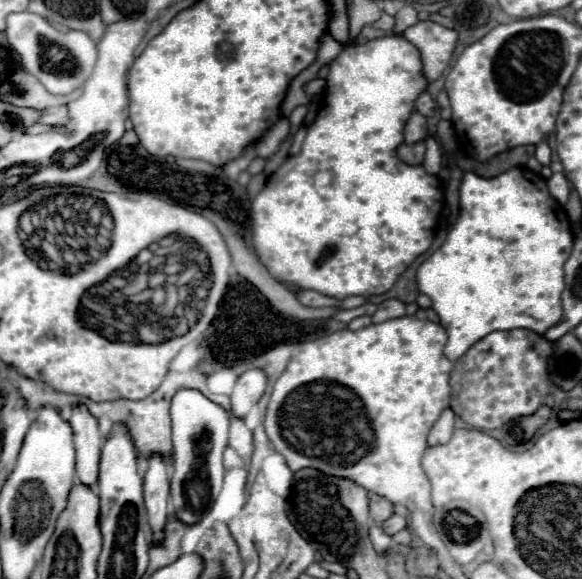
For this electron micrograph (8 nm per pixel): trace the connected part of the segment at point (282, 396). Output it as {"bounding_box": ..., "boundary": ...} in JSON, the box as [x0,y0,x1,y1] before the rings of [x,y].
{"bounding_box":[265,315,453,559],"boundary":[[[409,315],[359,331],[343,329],[329,337],[299,341],[285,373],[273,387],[265,415],[267,437],[275,451],[287,459],[291,471],[313,467],[335,477],[351,477],[369,493],[405,505],[411,511],[411,529],[439,555],[439,559],[445,557],[447,549],[433,525],[431,485],[421,469],[421,457],[427,449],[429,429],[439,419],[441,411],[449,407],[449,373],[453,363],[443,355],[445,341],[447,337],[441,325]]]}

